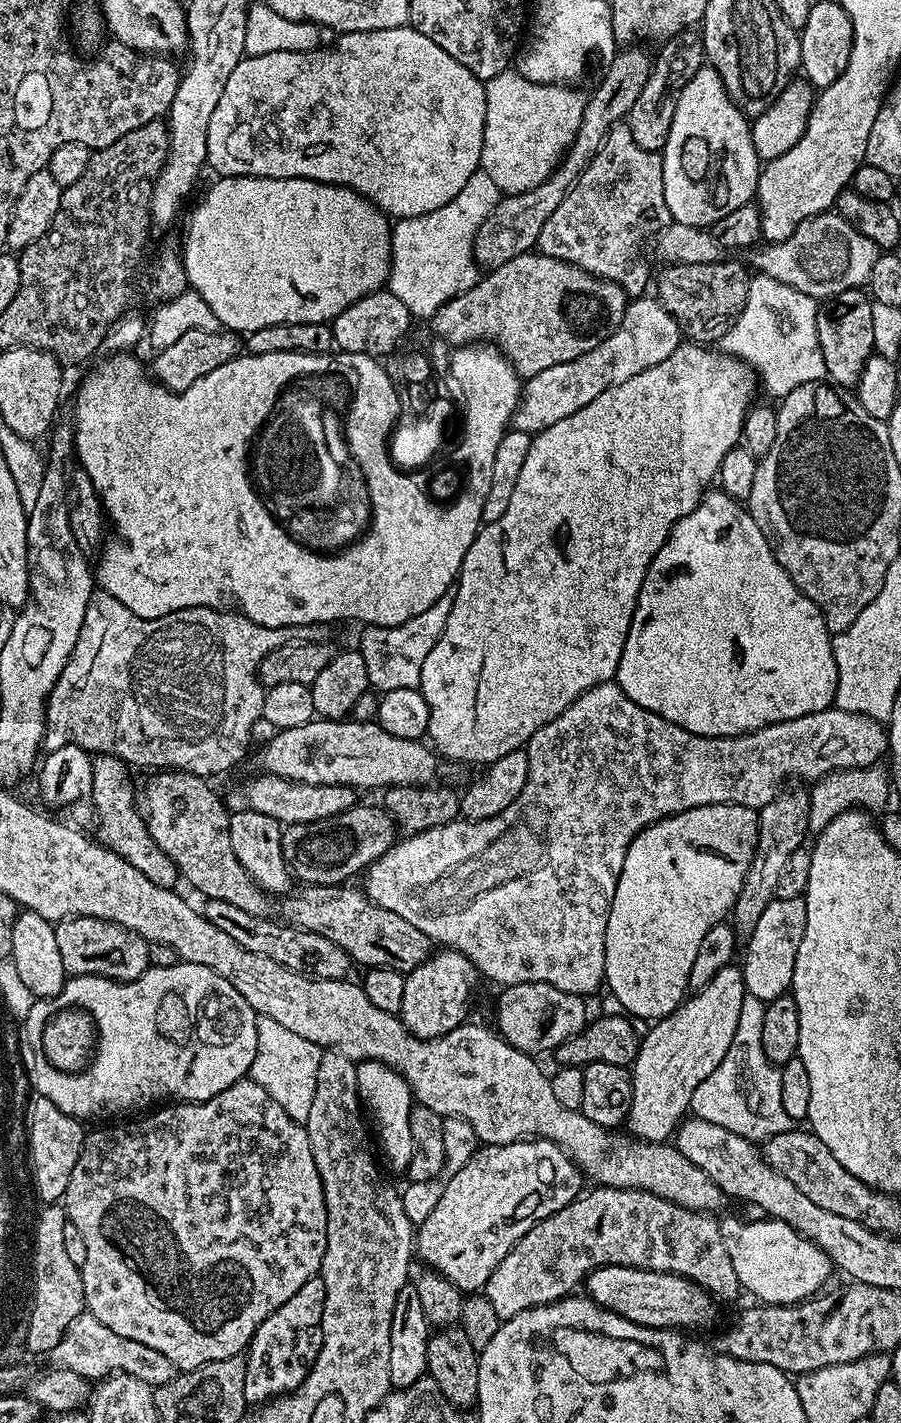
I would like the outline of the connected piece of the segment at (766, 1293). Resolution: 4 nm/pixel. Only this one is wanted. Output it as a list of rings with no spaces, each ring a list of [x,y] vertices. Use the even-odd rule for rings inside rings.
[[[723,1217],[720,1220],[722,1238],[726,1242],[726,1254],[730,1254],[730,1262],[734,1262],[734,1274],[738,1274],[738,1282],[745,1293],[757,1296],[761,1305],[765,1304],[799,1304],[809,1299],[825,1287],[828,1275],[834,1272],[834,1265],[826,1253],[805,1236],[800,1236],[786,1222],[771,1218],[760,1220],[735,1220],[734,1217]]]

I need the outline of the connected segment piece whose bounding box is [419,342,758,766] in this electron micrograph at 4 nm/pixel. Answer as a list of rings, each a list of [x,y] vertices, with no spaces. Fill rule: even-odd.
[[[695,342],[681,343],[679,348],[674,350],[674,354],[670,354],[670,358],[666,358],[662,362],[658,362],[658,366],[650,366],[646,370],[642,370],[642,374],[634,374],[634,378],[626,378],[626,382],[622,382],[618,386],[610,386],[608,390],[602,394],[598,394],[598,398],[594,398],[592,402],[586,406],[582,406],[582,410],[578,410],[574,414],[570,414],[570,418],[562,418],[562,422],[554,422],[554,426],[550,426],[546,430],[535,433],[532,438],[532,445],[526,454],[526,463],[522,465],[522,474],[518,474],[518,486],[514,486],[514,494],[510,497],[510,506],[506,506],[506,514],[502,514],[502,518],[498,518],[498,522],[490,522],[481,527],[480,533],[476,535],[476,541],[470,546],[470,550],[466,550],[466,558],[460,567],[459,577],[454,585],[452,597],[454,598],[454,606],[450,610],[450,618],[446,618],[446,626],[442,630],[442,634],[438,638],[438,642],[434,642],[434,650],[430,650],[426,662],[422,664],[422,678],[420,679],[420,693],[426,698],[426,702],[430,706],[430,722],[428,723],[427,739],[430,741],[431,747],[435,749],[441,757],[449,756],[452,760],[461,760],[464,764],[480,764],[479,766],[487,766],[493,764],[498,758],[502,758],[502,754],[510,754],[514,750],[524,748],[527,745],[528,739],[532,737],[541,728],[546,726],[546,722],[550,722],[554,718],[558,718],[558,714],[562,714],[562,710],[570,707],[576,699],[586,690],[590,690],[599,684],[609,683],[615,677],[618,670],[618,662],[622,658],[622,646],[626,646],[626,634],[630,630],[630,622],[632,615],[636,609],[638,602],[638,594],[642,590],[642,582],[646,578],[646,570],[650,570],[650,562],[656,560],[658,550],[662,550],[662,546],[666,542],[666,538],[670,534],[670,530],[674,530],[674,526],[686,514],[690,514],[697,508],[706,495],[708,483],[717,479],[720,471],[720,463],[722,458],[731,448],[737,447],[741,443],[744,435],[744,419],[748,414],[748,409],[753,407],[754,400],[752,395],[758,390],[758,377],[756,372],[741,359],[736,359],[732,355],[721,354],[719,351],[713,350],[708,346],[701,346]]]

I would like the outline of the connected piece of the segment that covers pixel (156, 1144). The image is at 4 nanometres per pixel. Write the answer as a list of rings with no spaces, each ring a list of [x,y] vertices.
[[[251,1078],[234,1082],[234,1086],[222,1090],[222,1094],[214,1094],[214,1098],[209,1100],[172,1102],[152,1111],[144,1114],[149,1114],[149,1116],[144,1116],[141,1120],[134,1121],[133,1124],[124,1124],[121,1128],[104,1128],[101,1132],[89,1131],[85,1135],[84,1145],[78,1154],[78,1162],[74,1162],[74,1171],[70,1173],[70,1183],[66,1185],[62,1207],[69,1224],[78,1226],[82,1239],[86,1241],[86,1262],[80,1267],[85,1309],[92,1312],[94,1318],[98,1318],[98,1322],[102,1322],[102,1326],[110,1326],[110,1330],[114,1330],[114,1334],[122,1334],[122,1338],[131,1338],[134,1342],[142,1342],[142,1346],[150,1346],[150,1350],[158,1350],[158,1354],[166,1354],[166,1358],[170,1358],[170,1362],[174,1362],[174,1366],[178,1370],[191,1370],[201,1368],[210,1362],[218,1362],[231,1356],[241,1355],[247,1349],[258,1326],[262,1322],[266,1322],[266,1318],[270,1318],[270,1314],[274,1314],[274,1310],[278,1310],[278,1306],[282,1306],[282,1302],[290,1302],[290,1298],[294,1298],[294,1294],[298,1294],[298,1290],[302,1290],[302,1286],[306,1286],[306,1282],[319,1277],[322,1258],[326,1254],[326,1198],[322,1190],[322,1178],[318,1174],[318,1166],[314,1166],[314,1154],[310,1150],[307,1127],[294,1122],[294,1118],[290,1118],[290,1114],[286,1114],[286,1110],[282,1110],[282,1106],[278,1106],[278,1102],[274,1102],[274,1098],[270,1098],[270,1094],[266,1090],[262,1090],[262,1086],[258,1086],[258,1082],[254,1082]]]

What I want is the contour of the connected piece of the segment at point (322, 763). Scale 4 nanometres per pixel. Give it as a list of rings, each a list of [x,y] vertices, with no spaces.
[[[317,718],[306,722],[306,726],[281,728],[271,741],[263,745],[265,773],[285,776],[288,780],[310,782],[311,784],[345,784],[347,788],[380,788],[387,790],[393,786],[428,786],[436,776],[438,756],[431,747],[419,740],[403,740],[386,734],[379,724],[363,724],[351,718],[343,720],[326,720]]]

